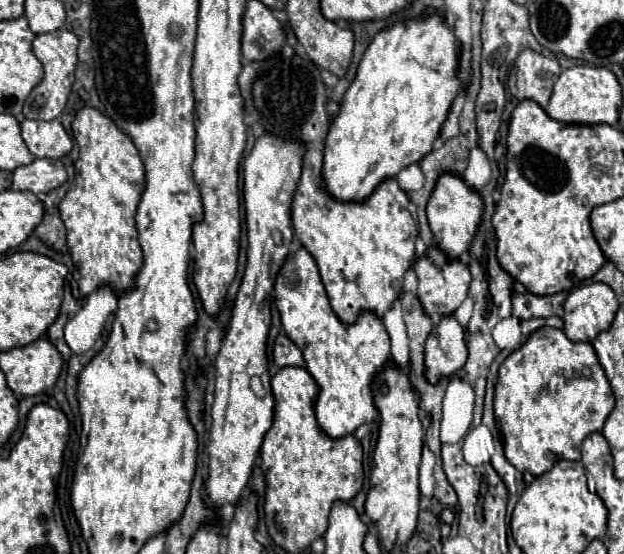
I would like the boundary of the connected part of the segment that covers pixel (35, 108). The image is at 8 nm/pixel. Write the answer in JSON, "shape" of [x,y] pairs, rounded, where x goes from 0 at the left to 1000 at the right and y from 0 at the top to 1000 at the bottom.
{"shape":[[[95,51],[88,58],[79,61],[63,61],[53,72],[53,94],[63,105],[63,112],[72,123],[72,137],[69,144],[53,159],[53,166],[46,170],[46,177],[40,181],[40,195],[37,206],[40,213],[53,213],[53,217],[85,217],[91,213],[104,188],[107,188],[107,173],[114,166],[114,152],[117,152],[117,130],[120,130],[120,116],[123,116],[123,65],[117,58],[111,58],[107,51]]]}

